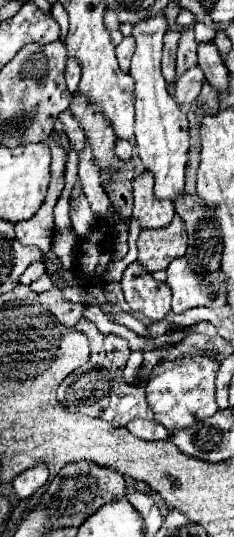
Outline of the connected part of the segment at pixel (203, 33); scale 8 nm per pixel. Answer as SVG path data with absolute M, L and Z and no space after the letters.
M197 23L194 26L194 34L196 42L214 42L217 31L207 27L203 23Z

